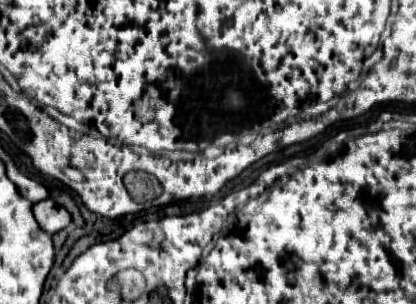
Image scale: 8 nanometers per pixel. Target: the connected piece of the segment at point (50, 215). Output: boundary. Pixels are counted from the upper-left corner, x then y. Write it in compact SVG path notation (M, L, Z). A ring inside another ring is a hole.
M52 199L34 203L32 213L34 213L34 217L36 217L40 229L46 231L48 235L54 235L56 231L64 229L64 227L70 225L70 221L72 221L70 213L68 213L64 207L56 205Z

